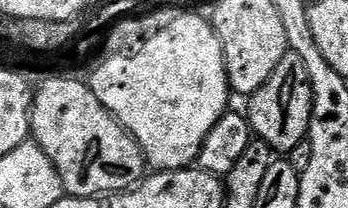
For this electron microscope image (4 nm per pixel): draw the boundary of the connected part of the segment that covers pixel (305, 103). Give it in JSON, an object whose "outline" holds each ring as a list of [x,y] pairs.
{"outline":[[[287,50],[286,56],[280,61],[280,65],[276,65],[276,69],[273,70],[272,77],[268,77],[268,81],[264,81],[264,85],[260,85],[260,89],[256,89],[256,93],[249,96],[248,103],[250,103],[250,108],[245,108],[244,114],[250,120],[251,132],[269,145],[275,153],[289,153],[292,149],[296,149],[296,145],[307,142],[310,133],[310,118],[312,117],[312,85],[308,81],[308,69],[304,69],[304,61],[300,61],[300,57],[296,57],[294,51]]]}

